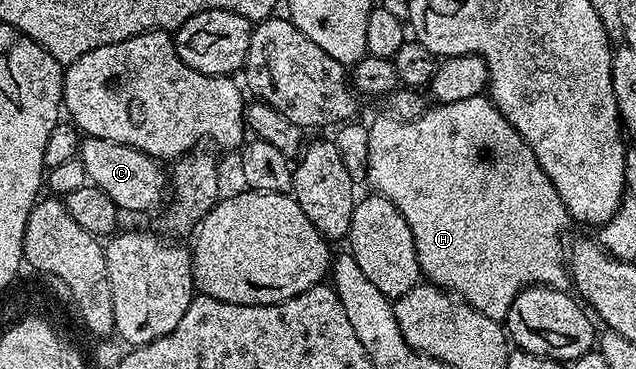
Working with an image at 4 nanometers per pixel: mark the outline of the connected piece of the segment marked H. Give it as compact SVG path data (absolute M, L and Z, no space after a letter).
M480 95L461 99L457 103L436 104L434 108L428 108L420 117L414 117L411 121L405 121L398 115L390 115L391 117L379 117L366 126L368 163L365 181L375 188L372 190L378 196L389 199L389 203L393 203L393 207L397 207L397 211L405 215L405 223L409 223L413 231L413 243L417 247L420 274L430 284L454 295L462 304L471 306L489 319L503 323L507 320L507 312L513 299L517 299L517 295L527 286L548 285L550 289L562 290L568 288L569 261L565 256L565 245L563 249L563 232L566 231L567 225L569 226L567 208L565 203L561 203L561 195L557 195L557 187L549 183L549 175L541 171L541 163L537 163L533 151L529 151L525 139L521 139L521 135L517 135L517 131L507 122L505 115L497 111L490 96Z

